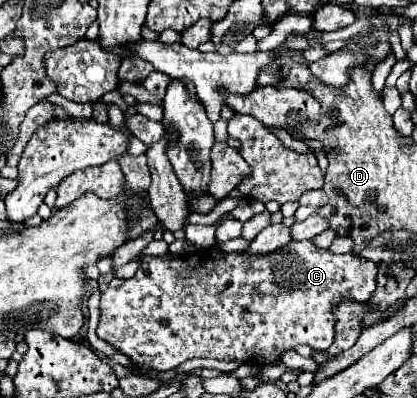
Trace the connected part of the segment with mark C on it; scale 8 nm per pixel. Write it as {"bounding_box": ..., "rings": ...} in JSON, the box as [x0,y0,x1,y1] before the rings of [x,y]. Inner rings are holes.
{"bounding_box":[98,240,378,370],"rings":[[[310,240],[304,242],[290,242],[284,248],[278,248],[270,254],[264,256],[252,256],[248,252],[222,252],[220,248],[204,248],[204,250],[196,250],[186,254],[186,260],[182,258],[170,258],[166,256],[144,256],[136,274],[126,280],[120,288],[106,288],[100,300],[100,324],[98,324],[98,336],[106,342],[110,342],[114,348],[118,348],[120,352],[124,352],[136,366],[140,368],[152,368],[152,370],[172,370],[178,364],[182,364],[188,358],[218,358],[218,360],[242,360],[242,362],[252,362],[252,364],[274,364],[280,360],[282,352],[286,350],[294,350],[300,344],[310,344],[312,350],[328,350],[334,338],[334,324],[336,318],[332,314],[332,308],[336,304],[340,304],[342,300],[354,300],[354,302],[368,302],[376,290],[376,274],[378,268],[376,264],[358,258],[358,256],[338,256],[332,254],[330,250],[318,248],[316,244],[312,244]]]}

